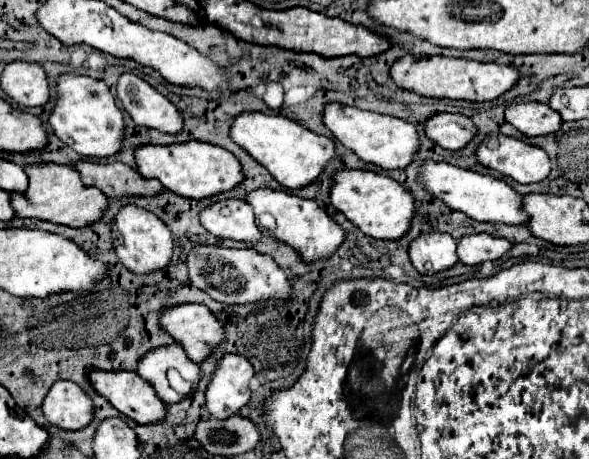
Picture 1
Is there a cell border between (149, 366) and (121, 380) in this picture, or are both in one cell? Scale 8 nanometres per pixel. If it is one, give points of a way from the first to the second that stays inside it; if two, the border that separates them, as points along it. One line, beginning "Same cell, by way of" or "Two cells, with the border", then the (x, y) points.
Two cells, with the border (135, 370), (136, 375), (144, 378), (144, 381), (152, 385), (160, 401), (163, 401), (167, 406)

